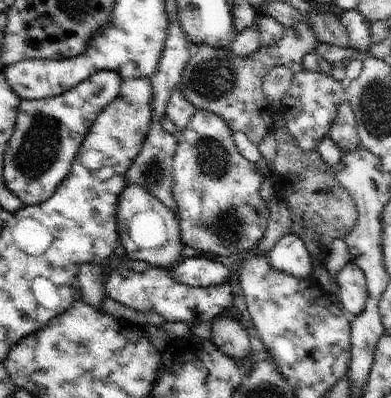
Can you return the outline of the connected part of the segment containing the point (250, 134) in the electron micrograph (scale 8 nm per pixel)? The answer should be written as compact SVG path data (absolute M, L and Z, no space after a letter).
M304 20L285 27L283 36L276 43L260 46L249 56L233 54L231 46L217 48L202 44L181 71L178 86L196 109L202 108L219 115L233 132L242 131L257 146L274 129L272 115L275 111L261 88L265 75L276 66L289 67L294 74L299 72L303 69L303 57L317 45L315 33Z

